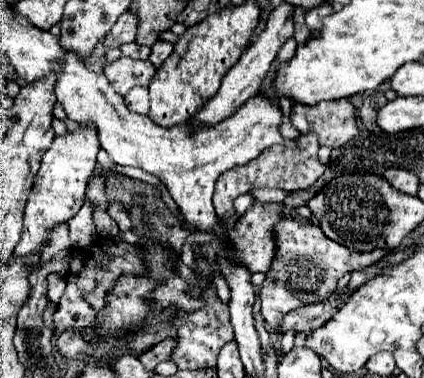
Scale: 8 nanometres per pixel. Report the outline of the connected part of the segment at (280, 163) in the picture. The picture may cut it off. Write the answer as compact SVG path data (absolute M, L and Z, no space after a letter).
M301 135L299 139L301 149L289 149L285 145L273 145L267 151L263 151L257 159L249 161L243 167L233 167L229 171L225 171L217 183L215 183L215 195L213 195L213 205L217 209L217 215L221 215L223 225L235 227L237 223L237 211L233 207L233 201L243 195L249 193L253 189L263 189L263 187L277 187L277 189L285 189L285 191L297 191L297 189L307 189L311 187L325 171L325 167L319 163L317 159L317 149L319 149L319 141L315 135Z

